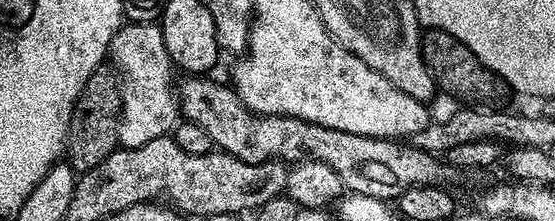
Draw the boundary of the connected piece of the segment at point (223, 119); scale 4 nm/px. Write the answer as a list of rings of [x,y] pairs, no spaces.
[[[189,75],[176,84],[179,111],[188,122],[203,125],[207,137],[211,137],[214,148],[226,155],[233,155],[249,163],[263,163],[269,160],[282,160],[292,165],[302,159],[318,159],[331,165],[352,194],[366,195],[386,201],[396,200],[407,189],[424,183],[436,184],[444,177],[445,171],[436,154],[415,149],[408,141],[396,139],[376,139],[359,133],[347,133],[343,129],[331,129],[318,123],[308,123],[306,119],[294,119],[291,115],[259,115],[249,110],[228,82],[220,83],[205,75]]]

